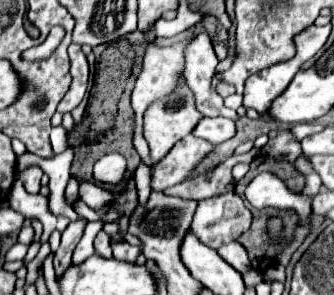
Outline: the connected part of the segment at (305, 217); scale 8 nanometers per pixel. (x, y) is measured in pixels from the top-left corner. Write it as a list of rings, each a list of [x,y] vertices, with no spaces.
[[[272,172],[258,174],[246,188],[246,198],[256,209],[275,207],[294,209],[299,214],[299,225],[293,239],[277,255],[276,261],[284,267],[288,265],[294,252],[310,232],[309,223],[312,213],[312,199],[301,192],[291,191],[282,178]]]

